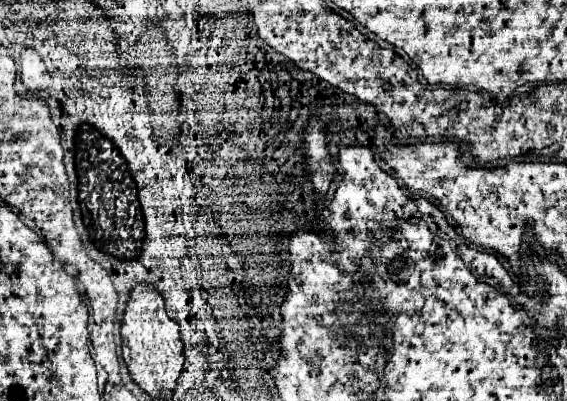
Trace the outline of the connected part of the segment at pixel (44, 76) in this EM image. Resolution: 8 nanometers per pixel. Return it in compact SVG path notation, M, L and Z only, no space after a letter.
M24 49L22 53L20 79L28 91L42 91L52 85L52 77L48 75L42 59L34 53L34 49Z

